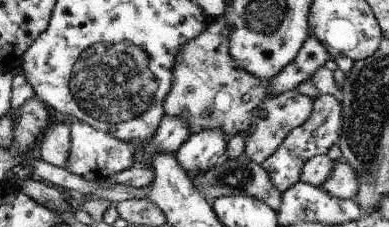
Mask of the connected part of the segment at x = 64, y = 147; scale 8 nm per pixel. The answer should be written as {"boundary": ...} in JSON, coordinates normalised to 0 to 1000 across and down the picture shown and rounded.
{"boundary":[[[175,542],[136,546],[116,564],[100,674],[111,709],[141,736],[170,744],[180,670],[180,555]]]}

